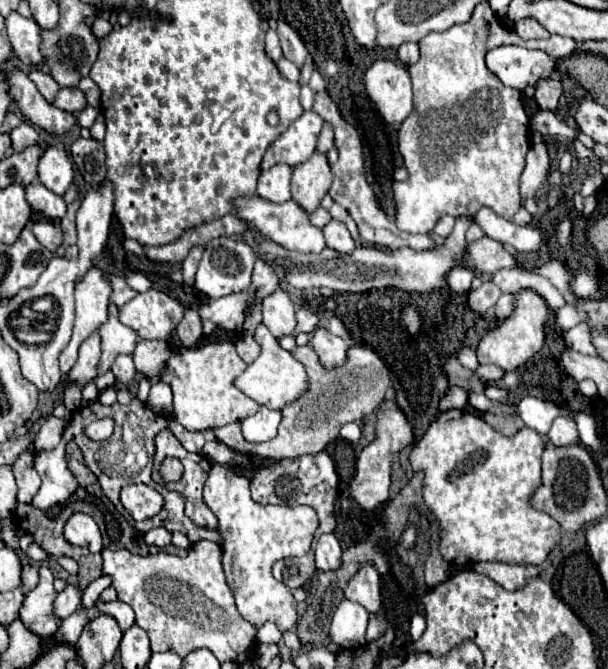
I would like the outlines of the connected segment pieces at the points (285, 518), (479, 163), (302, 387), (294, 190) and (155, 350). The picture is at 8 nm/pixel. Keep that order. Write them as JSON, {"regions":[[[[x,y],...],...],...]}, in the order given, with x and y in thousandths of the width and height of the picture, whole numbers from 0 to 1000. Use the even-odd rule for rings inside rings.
{"regions":[[[[357,695],[347,698],[347,710],[340,713],[337,731],[340,734],[340,758],[350,764],[350,770],[357,773],[357,794],[367,806],[363,812],[363,845],[367,845],[367,857],[373,865],[373,874],[387,892],[390,910],[396,916],[400,925],[413,928],[416,934],[429,937],[436,928],[452,928],[456,937],[462,943],[475,943],[482,940],[482,934],[488,931],[488,916],[485,916],[485,895],[479,889],[479,883],[472,880],[472,874],[452,868],[446,848],[456,836],[465,833],[479,833],[479,830],[502,830],[515,812],[515,800],[521,791],[521,767],[512,758],[462,758],[462,755],[426,755],[413,746],[410,737],[410,716],[393,713],[390,707],[380,707],[370,695]]],[[[804,1],[781,10],[775,28],[758,37],[719,49],[709,46],[689,61],[692,88],[673,100],[679,121],[679,166],[660,184],[653,199],[656,229],[663,232],[673,268],[646,274],[656,342],[673,348],[709,348],[725,321],[778,324],[788,306],[808,309],[817,321],[840,327],[857,309],[854,262],[863,250],[863,232],[873,220],[870,175],[857,154],[850,133],[831,130],[808,106],[801,106],[798,82],[821,67],[854,64],[867,73],[893,73],[910,85],[936,85],[949,64],[939,55],[906,52],[900,58],[857,58],[847,46],[824,37],[808,16]],[[709,163],[775,163],[781,175],[808,175],[808,181],[775,181],[781,193],[768,193],[762,211],[722,223],[722,229],[696,229],[689,199],[696,199],[696,175]]],[[[429,483],[419,492],[419,510],[429,516],[429,531],[403,552],[403,558],[387,570],[387,575],[413,596],[419,596],[426,605],[436,605],[442,611],[465,611],[472,602],[488,599],[492,593],[498,593],[508,584],[508,564],[505,564],[505,552],[498,549],[495,540],[488,540],[482,534],[482,528],[475,528],[472,522],[465,522],[456,507],[442,498],[442,492]]],[[[515,229],[515,235],[482,253],[479,265],[479,291],[482,300],[502,315],[515,318],[531,291],[541,286],[544,277],[544,253],[538,235],[528,229]]],[[[229,510],[219,528],[222,552],[238,564],[258,564],[278,540],[278,531],[275,510]]]]}

